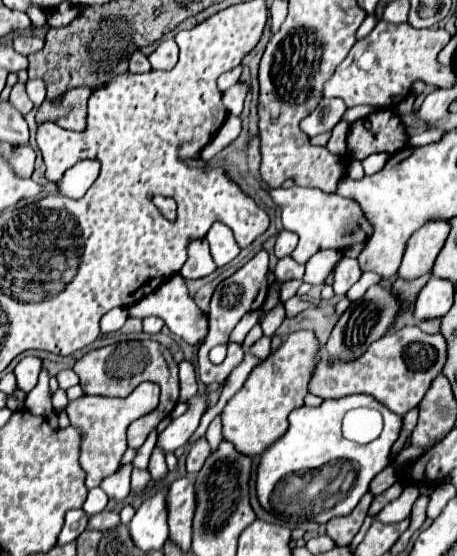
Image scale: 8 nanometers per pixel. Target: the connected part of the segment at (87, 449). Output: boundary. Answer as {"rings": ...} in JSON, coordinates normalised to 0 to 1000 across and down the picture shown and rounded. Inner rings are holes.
{"rings":[[[315,689],[302,692],[280,718],[236,718],[236,714],[175,714],[166,721],[149,725],[149,754],[153,764],[175,775],[179,797],[175,797],[175,840],[188,851],[188,879],[206,879],[219,872],[219,865],[263,840],[263,822],[276,811],[276,768],[298,757],[302,750],[315,750],[333,743],[346,732],[350,696],[341,689]]]}

